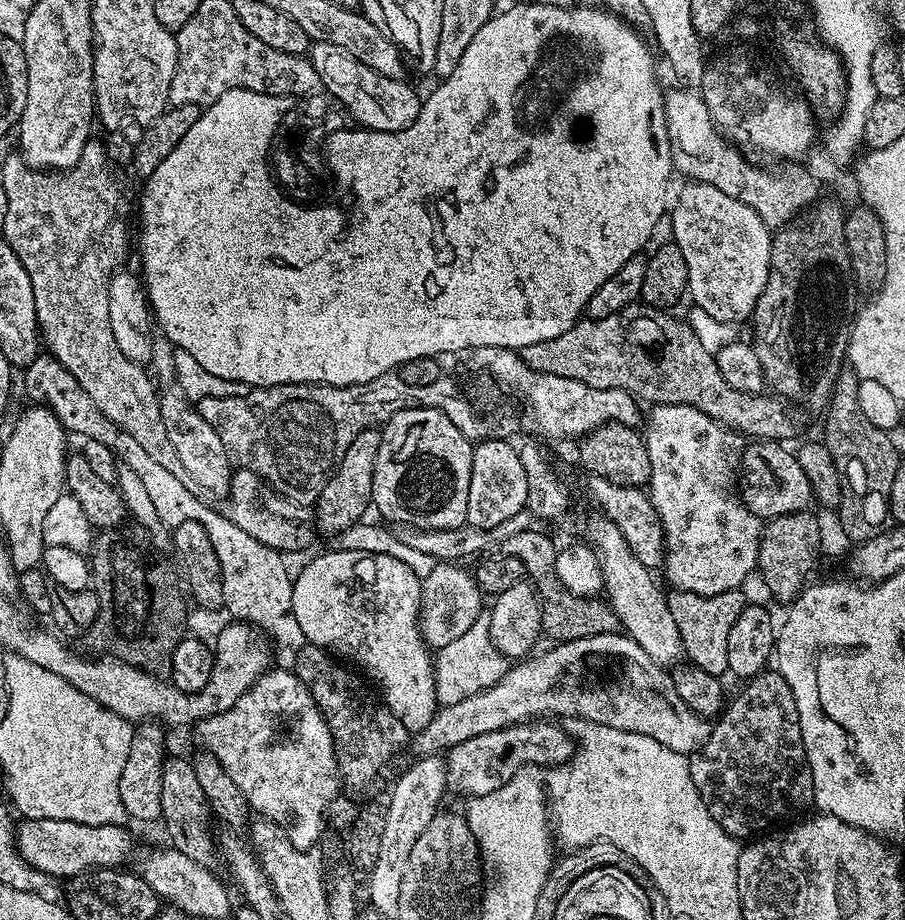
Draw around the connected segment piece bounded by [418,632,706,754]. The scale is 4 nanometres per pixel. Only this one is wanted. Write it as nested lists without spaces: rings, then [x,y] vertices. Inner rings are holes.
[[[607,632],[606,634],[598,634],[597,636],[592,636],[591,638],[578,638],[577,640],[566,640],[560,643],[557,643],[556,648],[549,650],[545,656],[536,656],[533,655],[531,658],[521,659],[519,662],[513,663],[516,664],[505,671],[504,676],[497,682],[494,686],[490,686],[486,690],[482,690],[478,694],[473,696],[468,696],[465,700],[452,700],[451,702],[445,703],[448,704],[441,707],[437,712],[432,716],[431,722],[428,723],[424,729],[418,734],[418,740],[421,740],[424,744],[437,744],[441,750],[447,750],[458,746],[462,742],[466,742],[466,738],[474,738],[478,734],[490,734],[494,730],[502,730],[503,728],[510,728],[513,724],[523,724],[529,718],[560,718],[556,716],[568,716],[567,718],[579,718],[582,720],[593,720],[599,724],[605,724],[611,728],[617,728],[618,730],[626,730],[627,732],[637,732],[638,734],[646,734],[650,738],[654,738],[658,742],[662,742],[664,746],[670,746],[670,750],[675,752],[683,752],[685,754],[695,754],[699,752],[700,748],[705,742],[706,736],[706,724],[701,717],[697,716],[687,704],[681,700],[680,695],[676,692],[676,686],[672,682],[672,678],[669,672],[669,669],[665,665],[658,664],[656,661],[650,658],[650,654],[646,650],[642,650],[642,646],[638,642],[634,642],[632,637],[627,634],[621,634],[620,632]],[[592,656],[609,656],[614,663],[620,664],[616,668],[616,673],[613,676],[608,676],[605,680],[600,680],[597,684],[591,684],[588,681],[588,663],[591,662]]]

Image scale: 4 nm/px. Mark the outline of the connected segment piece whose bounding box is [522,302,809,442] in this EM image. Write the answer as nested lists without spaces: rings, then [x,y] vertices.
[[[643,302],[628,304],[621,312],[610,314],[610,318],[601,320],[581,318],[576,321],[574,327],[566,330],[566,334],[558,334],[558,338],[550,338],[546,342],[534,342],[534,346],[526,346],[522,350],[522,355],[534,370],[574,378],[578,382],[586,382],[586,386],[602,390],[626,390],[631,396],[635,396],[637,401],[645,405],[648,403],[648,406],[657,404],[694,406],[712,420],[717,420],[719,424],[756,442],[762,440],[789,442],[788,440],[794,439],[807,426],[809,413],[793,401],[783,399],[776,394],[734,390],[734,386],[730,386],[730,382],[722,378],[722,370],[718,370],[715,355],[702,346],[691,323],[684,321],[683,324],[678,317],[672,315],[676,314],[663,308],[651,308]]]

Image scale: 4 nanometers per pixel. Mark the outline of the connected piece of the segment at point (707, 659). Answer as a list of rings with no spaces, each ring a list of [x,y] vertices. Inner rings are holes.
[[[672,590],[667,593],[666,602],[670,606],[672,621],[678,625],[680,647],[685,657],[689,656],[695,667],[706,670],[706,674],[723,677],[728,672],[726,658],[726,638],[738,614],[742,614],[746,603],[743,591],[723,592],[713,596],[699,596],[693,592]]]

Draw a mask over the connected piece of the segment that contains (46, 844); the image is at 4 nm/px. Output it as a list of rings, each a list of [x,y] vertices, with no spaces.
[[[55,818],[21,819],[16,824],[16,849],[34,870],[71,878],[92,869],[119,869],[132,852],[132,836],[124,824],[88,826]]]

